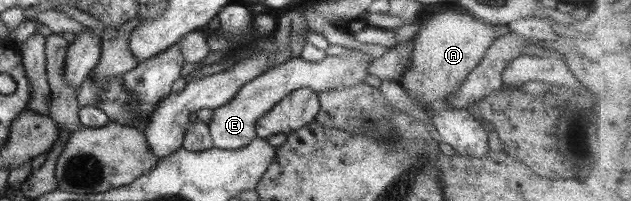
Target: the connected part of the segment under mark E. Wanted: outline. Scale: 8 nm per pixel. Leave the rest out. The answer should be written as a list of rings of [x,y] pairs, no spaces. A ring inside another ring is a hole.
[[[355,48],[347,49],[341,57],[326,55],[325,59],[319,63],[305,61],[303,57],[291,57],[285,63],[263,72],[250,83],[243,85],[239,93],[227,105],[214,110],[208,124],[214,147],[233,150],[249,145],[258,137],[256,121],[261,119],[279,100],[283,100],[283,97],[297,89],[307,87],[319,93],[365,83],[365,76],[369,74],[367,66],[369,66],[370,59],[369,53]]]

